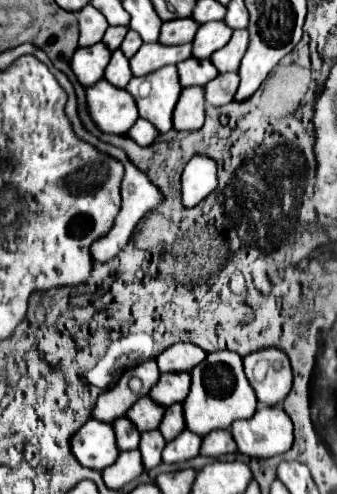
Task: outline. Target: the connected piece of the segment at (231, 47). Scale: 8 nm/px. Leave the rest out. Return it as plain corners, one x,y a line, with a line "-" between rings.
234,30
230,44
220,48
218,52
212,54
212,64
218,68
218,72
238,72
240,60
248,48
248,30

